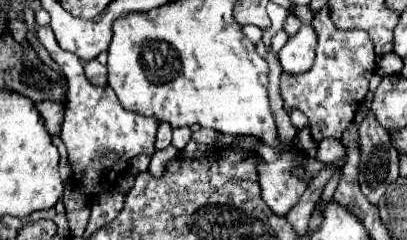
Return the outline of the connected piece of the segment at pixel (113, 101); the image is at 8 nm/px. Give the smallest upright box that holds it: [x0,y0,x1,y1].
[34,23,156,197]

